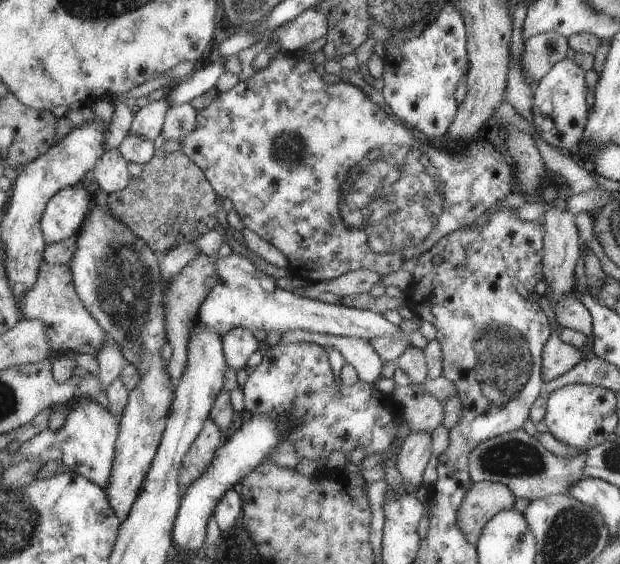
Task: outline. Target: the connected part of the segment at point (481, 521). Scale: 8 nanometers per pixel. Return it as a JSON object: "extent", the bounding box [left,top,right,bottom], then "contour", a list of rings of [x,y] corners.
{"extent":[457,481,514,546],"contour":[[[482,481],[471,485],[457,512],[458,526],[476,546],[481,532],[500,511],[512,509],[514,493],[502,483]]]}

